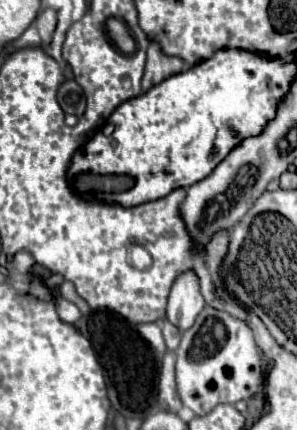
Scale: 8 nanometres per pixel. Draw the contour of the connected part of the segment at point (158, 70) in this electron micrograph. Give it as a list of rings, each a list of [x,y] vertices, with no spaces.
[[[151,42],[147,48],[147,64],[145,64],[145,74],[143,74],[143,92],[147,92],[151,86],[163,82],[165,78],[179,74],[185,70],[185,62],[175,56],[165,56],[159,48],[157,42]]]

